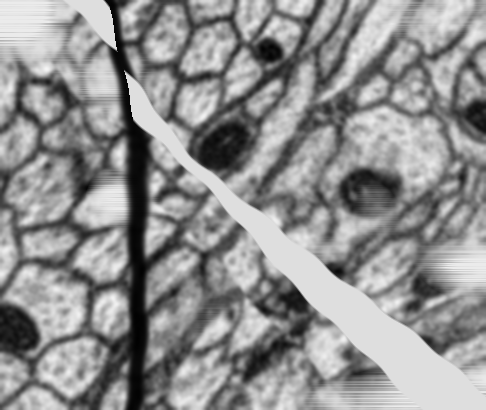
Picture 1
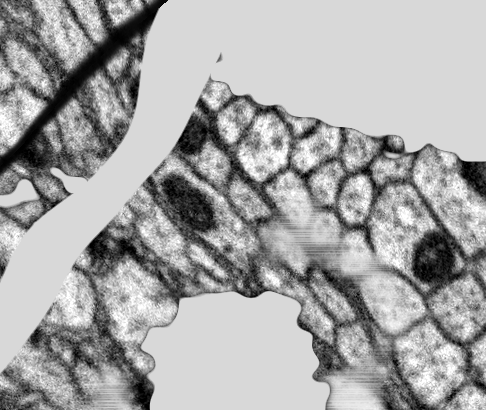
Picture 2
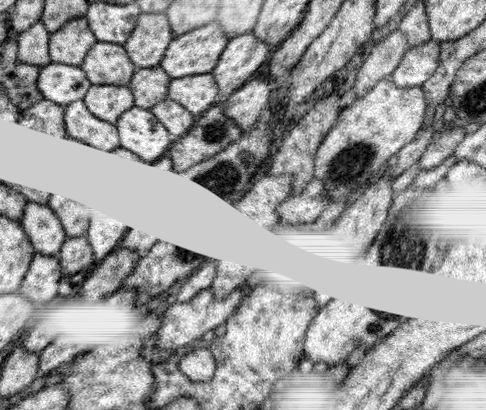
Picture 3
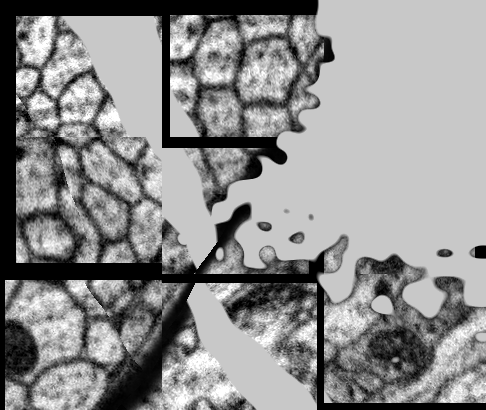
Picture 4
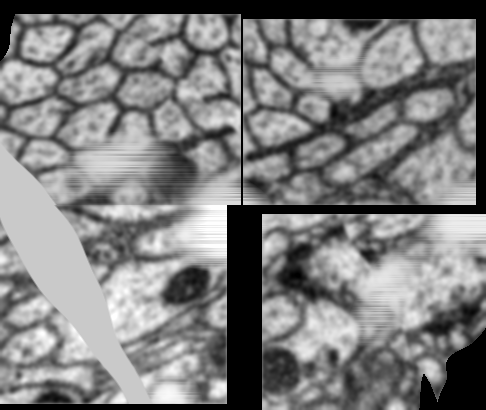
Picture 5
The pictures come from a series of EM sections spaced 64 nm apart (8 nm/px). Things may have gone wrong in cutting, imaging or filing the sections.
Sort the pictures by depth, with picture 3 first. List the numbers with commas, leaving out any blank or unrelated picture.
3, 2, 5, 1, 4

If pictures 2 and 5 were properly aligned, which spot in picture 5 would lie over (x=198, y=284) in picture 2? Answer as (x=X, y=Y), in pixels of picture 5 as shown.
(x=368, y=226)

